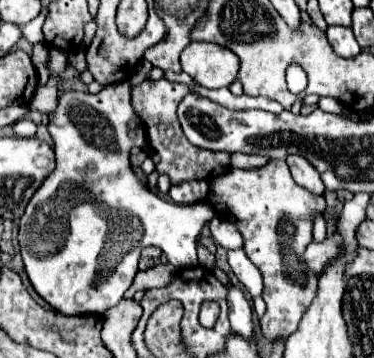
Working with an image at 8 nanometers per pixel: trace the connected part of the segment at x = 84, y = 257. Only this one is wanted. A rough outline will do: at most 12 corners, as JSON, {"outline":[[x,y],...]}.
{"outline":[[130,81],[62,91],[56,169],[20,219],[36,293],[102,315],[140,251],[196,267],[208,199],[130,167]]}

